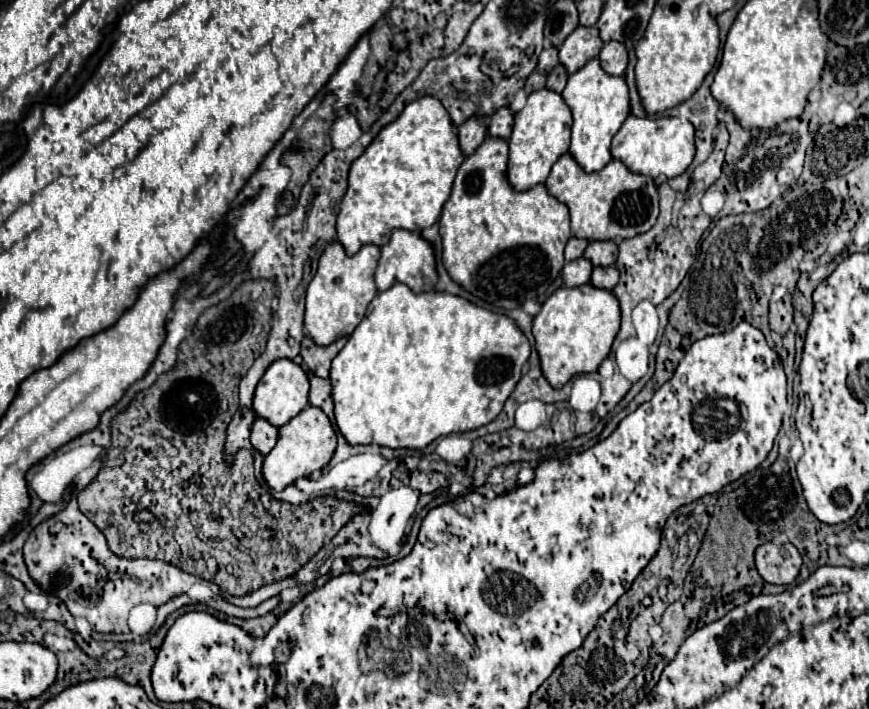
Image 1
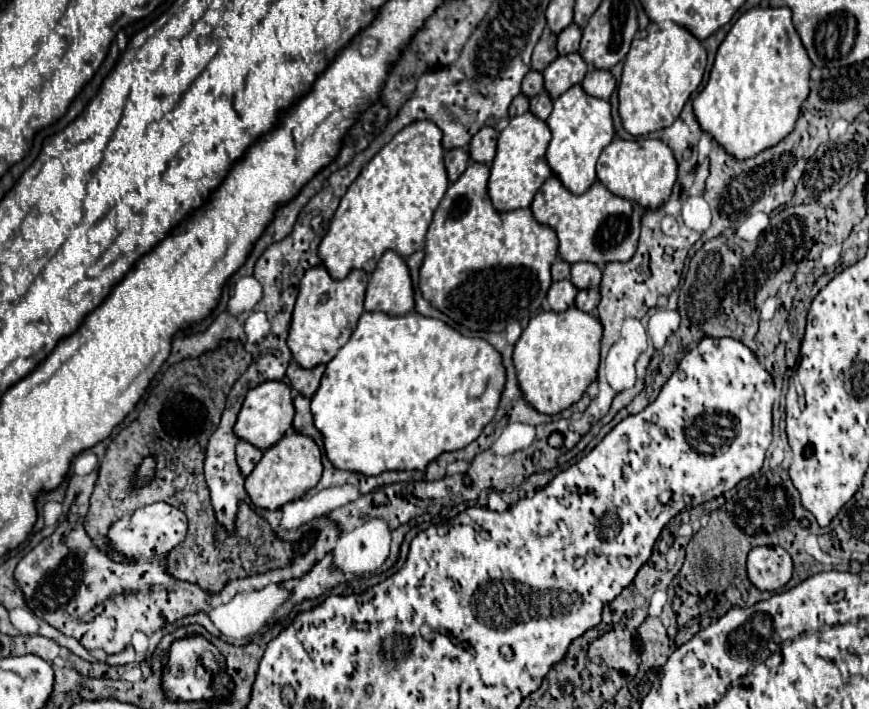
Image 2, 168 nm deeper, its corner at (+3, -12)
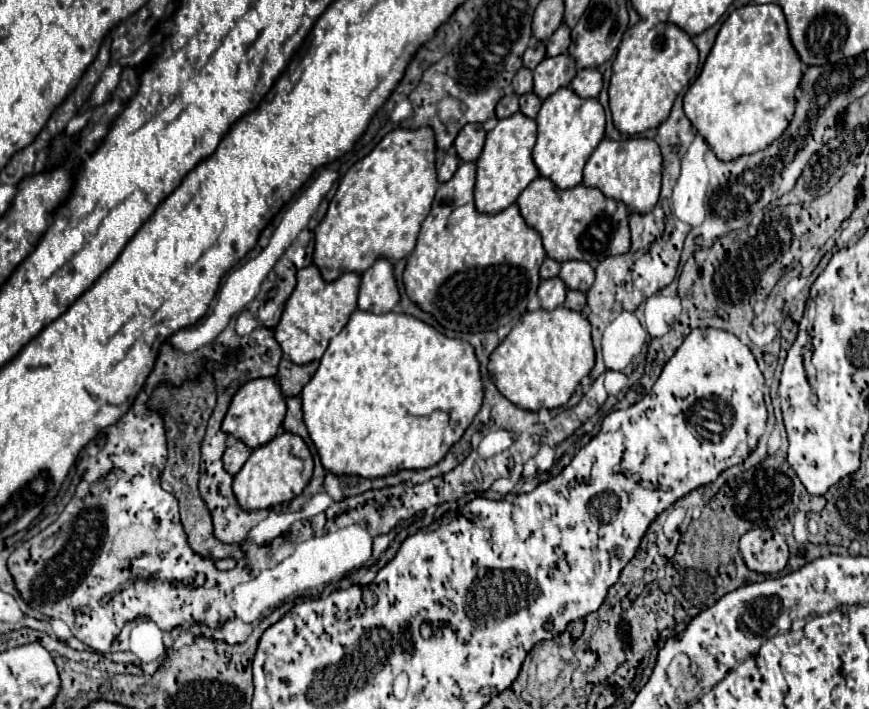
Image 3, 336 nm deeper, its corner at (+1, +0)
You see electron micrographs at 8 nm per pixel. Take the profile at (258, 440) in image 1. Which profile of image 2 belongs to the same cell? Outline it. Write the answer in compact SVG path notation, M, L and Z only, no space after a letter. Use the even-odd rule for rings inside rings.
M238 441L238 445L236 445L236 463L238 463L242 475L250 475L260 457L262 457L260 449L256 449L254 445L250 445L246 441Z

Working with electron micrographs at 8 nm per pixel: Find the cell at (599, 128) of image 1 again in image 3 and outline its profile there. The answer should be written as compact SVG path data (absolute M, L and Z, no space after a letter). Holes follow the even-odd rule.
M562 87L544 99L536 117L538 141L534 147L534 163L542 177L550 179L560 189L570 189L582 183L584 163L598 147L606 129L606 113L598 99L580 99L572 87Z

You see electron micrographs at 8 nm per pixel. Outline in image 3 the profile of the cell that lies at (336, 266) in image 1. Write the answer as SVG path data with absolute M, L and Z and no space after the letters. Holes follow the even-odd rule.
M316 265L300 269L298 285L292 291L290 299L286 301L286 309L274 333L282 351L298 365L318 361L324 355L328 341L344 329L344 323L348 323L352 311L358 307L356 303L358 289L360 289L358 273L344 273L336 281L324 281Z

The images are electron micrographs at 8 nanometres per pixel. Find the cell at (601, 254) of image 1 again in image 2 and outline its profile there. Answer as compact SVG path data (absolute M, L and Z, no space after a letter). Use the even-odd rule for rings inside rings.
M574 263L570 269L570 281L576 289L598 289L600 279L602 271L594 263Z

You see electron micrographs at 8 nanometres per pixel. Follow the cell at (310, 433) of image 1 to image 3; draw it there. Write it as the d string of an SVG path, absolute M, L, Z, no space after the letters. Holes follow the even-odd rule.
M284 431L276 435L272 441L268 441L266 445L252 449L240 473L234 475L232 491L244 509L248 511L268 509L278 503L288 503L296 495L300 495L302 489L308 485L312 471L314 471L314 457L308 443L298 435Z

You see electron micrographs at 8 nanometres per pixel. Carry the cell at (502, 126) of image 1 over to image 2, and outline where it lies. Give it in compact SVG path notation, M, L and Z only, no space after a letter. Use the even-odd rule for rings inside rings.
M482 127L470 141L470 147L468 147L470 159L476 163L490 165L490 159L494 159L494 151L496 151L496 139L498 139L496 129Z

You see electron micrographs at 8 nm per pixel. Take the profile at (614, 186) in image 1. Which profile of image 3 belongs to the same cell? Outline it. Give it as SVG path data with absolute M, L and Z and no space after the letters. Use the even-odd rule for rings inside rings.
M534 179L518 197L518 207L528 225L540 231L546 255L556 261L588 261L598 263L610 255L628 251L630 241L630 211L622 201L606 197L596 187L578 185L572 189L558 189L550 179Z

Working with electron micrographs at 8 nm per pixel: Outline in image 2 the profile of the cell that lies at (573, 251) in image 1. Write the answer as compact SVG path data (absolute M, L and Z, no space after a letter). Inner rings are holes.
M556 259L556 261L552 263L550 273L552 273L552 279L554 279L554 281L562 281L562 279L566 279L566 277L570 275L570 265L568 265L568 263L562 263L560 259Z

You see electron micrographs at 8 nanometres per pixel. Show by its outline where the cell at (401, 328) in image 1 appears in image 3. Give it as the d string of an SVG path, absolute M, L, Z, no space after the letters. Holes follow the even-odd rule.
M356 309L350 315L348 325L330 341L324 357L320 359L320 367L314 373L314 377L308 381L308 385L302 391L302 409L304 409L304 423L308 427L308 433L320 453L324 469L336 473L336 475L360 475L360 477L384 477L402 469L426 469L436 465L448 449L464 435L464 431L472 425L472 419L476 417L476 411L480 411L480 403L484 401L484 387L482 387L482 375L480 375L480 361L474 353L474 347L468 341L446 337L432 325L406 315L406 313L370 313Z

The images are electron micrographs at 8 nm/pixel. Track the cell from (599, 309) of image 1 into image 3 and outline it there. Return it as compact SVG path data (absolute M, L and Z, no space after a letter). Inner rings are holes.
M564 305L554 311L538 309L526 313L490 355L488 369L494 375L498 391L514 405L528 411L566 405L582 377L586 377L594 367L590 331L588 317L580 311L568 311Z

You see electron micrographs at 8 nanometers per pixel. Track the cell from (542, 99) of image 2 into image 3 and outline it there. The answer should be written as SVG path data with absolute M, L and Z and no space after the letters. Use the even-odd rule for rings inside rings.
M534 91L520 95L520 111L522 111L524 115L536 117L538 111L540 111L540 105L542 105L542 101L540 101L540 97L538 97Z

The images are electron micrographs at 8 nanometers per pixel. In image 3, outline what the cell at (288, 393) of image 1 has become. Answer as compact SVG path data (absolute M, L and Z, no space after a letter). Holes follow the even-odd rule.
M274 377L268 379L252 379L240 387L240 391L234 395L230 409L224 417L222 431L228 435L234 435L236 439L244 441L250 449L256 449L264 443L268 443L280 429L286 415L286 399L280 391L280 385Z

